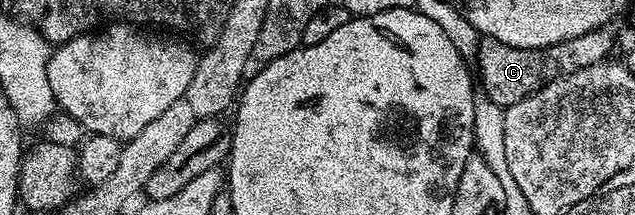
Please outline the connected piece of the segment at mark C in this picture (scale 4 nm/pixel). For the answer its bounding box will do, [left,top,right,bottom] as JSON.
[475,26,617,108]

